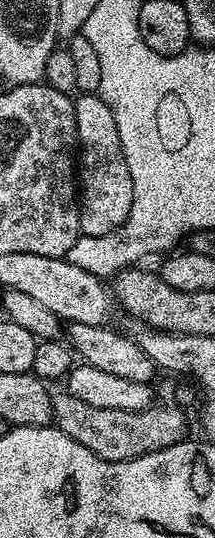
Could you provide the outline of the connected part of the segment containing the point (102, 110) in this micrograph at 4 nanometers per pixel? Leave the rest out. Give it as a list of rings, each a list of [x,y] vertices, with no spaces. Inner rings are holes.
[[[78,94],[74,98],[74,115],[76,116],[76,178],[80,183],[80,205],[78,208],[78,229],[85,237],[104,236],[128,220],[128,212],[132,208],[134,189],[132,188],[132,172],[128,172],[128,160],[120,144],[120,132],[116,132],[116,119],[112,117],[112,108],[104,104],[98,94]]]

